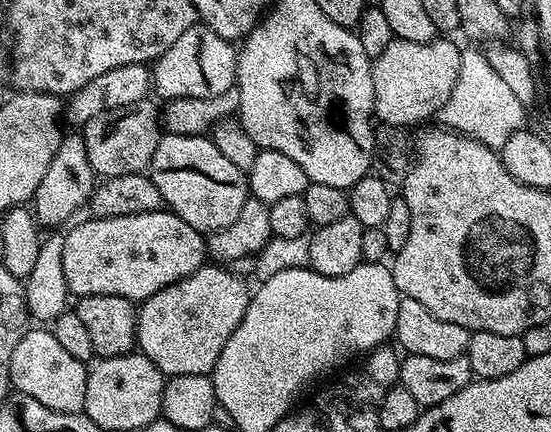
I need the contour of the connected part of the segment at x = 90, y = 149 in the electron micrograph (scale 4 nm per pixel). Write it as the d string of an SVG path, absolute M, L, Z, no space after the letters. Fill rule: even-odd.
M152 100L126 104L126 108L114 108L102 112L102 116L94 116L83 127L82 137L93 175L106 179L142 174L151 167L154 148L160 143L162 114Z

